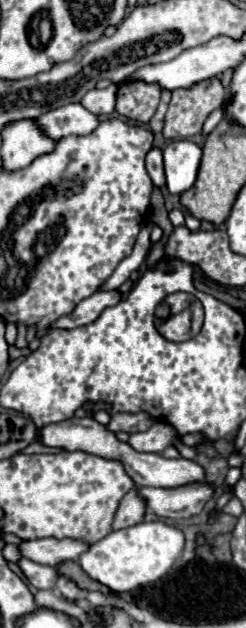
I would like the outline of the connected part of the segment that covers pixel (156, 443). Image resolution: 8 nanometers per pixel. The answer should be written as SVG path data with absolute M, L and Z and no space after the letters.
M156 423L152 429L142 433L132 433L128 441L136 451L148 451L148 453L162 453L168 445L178 443L178 435L172 433L172 425L168 423Z

